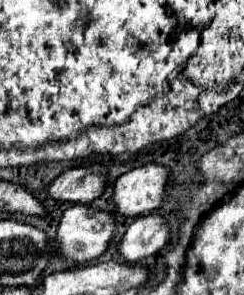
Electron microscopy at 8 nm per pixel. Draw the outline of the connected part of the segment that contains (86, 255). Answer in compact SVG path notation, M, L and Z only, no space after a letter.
M74 205L64 211L64 215L58 223L54 249L56 249L56 255L66 261L70 259L76 263L88 263L88 261L98 259L106 251L112 235L114 235L114 215L112 213L96 211L86 205Z

